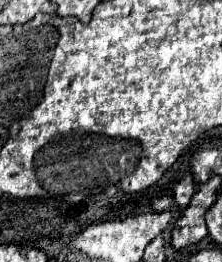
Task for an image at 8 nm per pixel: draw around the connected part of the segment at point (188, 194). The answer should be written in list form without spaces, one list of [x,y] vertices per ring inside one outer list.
[[[187,173],[187,175],[175,185],[175,203],[181,205],[181,207],[185,207],[185,205],[191,201],[193,193],[195,193],[195,181],[193,181],[193,175]]]

